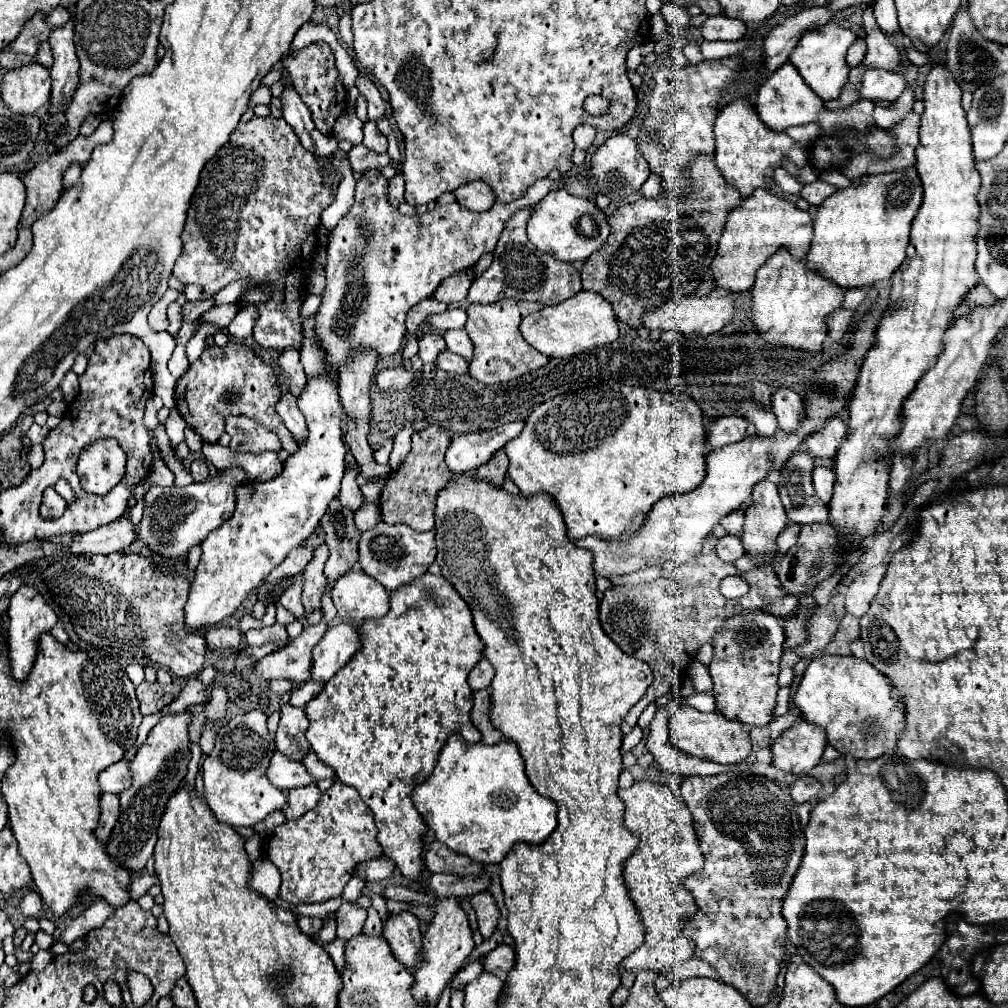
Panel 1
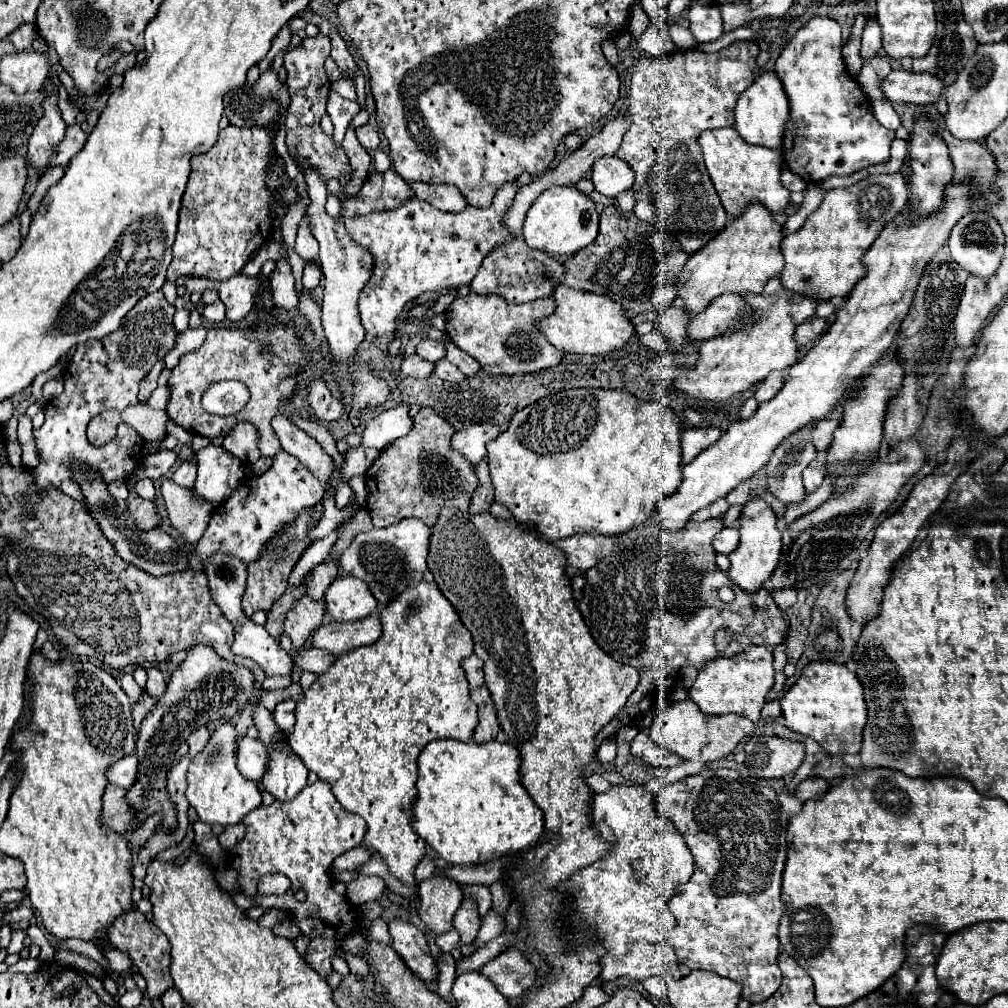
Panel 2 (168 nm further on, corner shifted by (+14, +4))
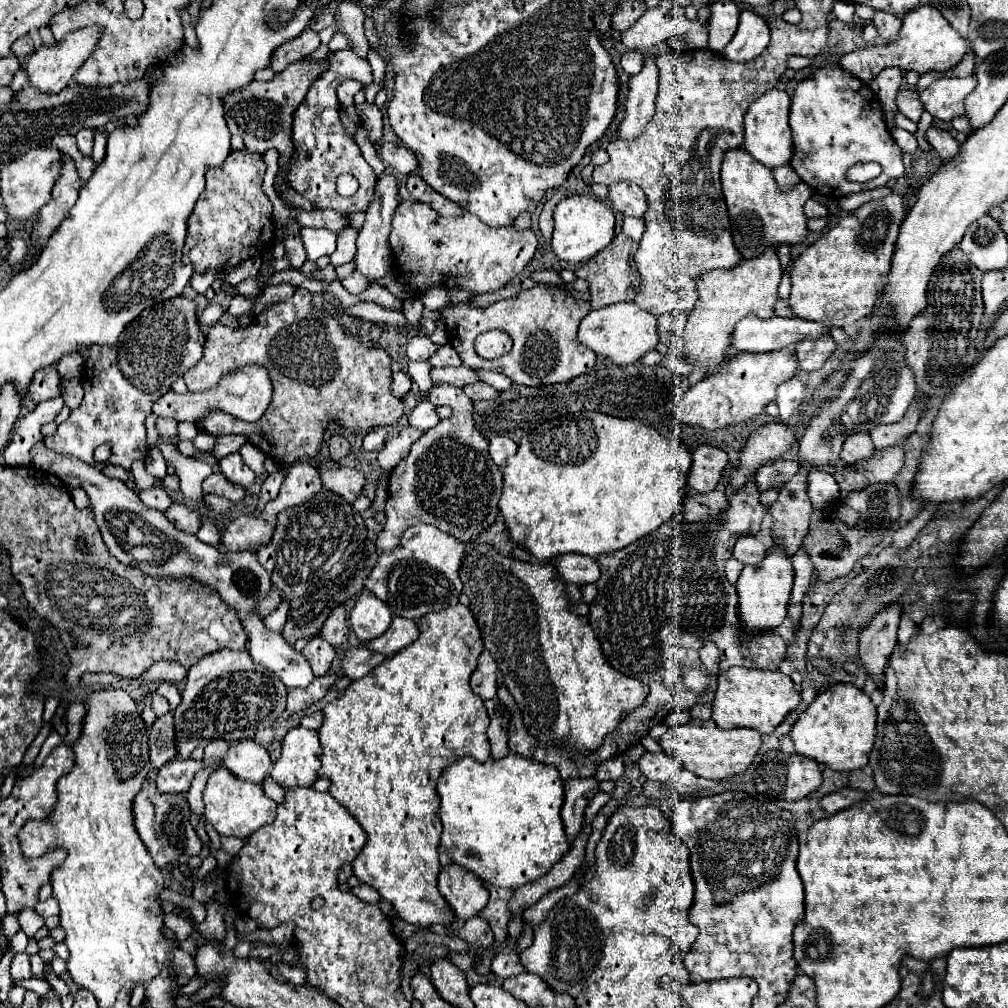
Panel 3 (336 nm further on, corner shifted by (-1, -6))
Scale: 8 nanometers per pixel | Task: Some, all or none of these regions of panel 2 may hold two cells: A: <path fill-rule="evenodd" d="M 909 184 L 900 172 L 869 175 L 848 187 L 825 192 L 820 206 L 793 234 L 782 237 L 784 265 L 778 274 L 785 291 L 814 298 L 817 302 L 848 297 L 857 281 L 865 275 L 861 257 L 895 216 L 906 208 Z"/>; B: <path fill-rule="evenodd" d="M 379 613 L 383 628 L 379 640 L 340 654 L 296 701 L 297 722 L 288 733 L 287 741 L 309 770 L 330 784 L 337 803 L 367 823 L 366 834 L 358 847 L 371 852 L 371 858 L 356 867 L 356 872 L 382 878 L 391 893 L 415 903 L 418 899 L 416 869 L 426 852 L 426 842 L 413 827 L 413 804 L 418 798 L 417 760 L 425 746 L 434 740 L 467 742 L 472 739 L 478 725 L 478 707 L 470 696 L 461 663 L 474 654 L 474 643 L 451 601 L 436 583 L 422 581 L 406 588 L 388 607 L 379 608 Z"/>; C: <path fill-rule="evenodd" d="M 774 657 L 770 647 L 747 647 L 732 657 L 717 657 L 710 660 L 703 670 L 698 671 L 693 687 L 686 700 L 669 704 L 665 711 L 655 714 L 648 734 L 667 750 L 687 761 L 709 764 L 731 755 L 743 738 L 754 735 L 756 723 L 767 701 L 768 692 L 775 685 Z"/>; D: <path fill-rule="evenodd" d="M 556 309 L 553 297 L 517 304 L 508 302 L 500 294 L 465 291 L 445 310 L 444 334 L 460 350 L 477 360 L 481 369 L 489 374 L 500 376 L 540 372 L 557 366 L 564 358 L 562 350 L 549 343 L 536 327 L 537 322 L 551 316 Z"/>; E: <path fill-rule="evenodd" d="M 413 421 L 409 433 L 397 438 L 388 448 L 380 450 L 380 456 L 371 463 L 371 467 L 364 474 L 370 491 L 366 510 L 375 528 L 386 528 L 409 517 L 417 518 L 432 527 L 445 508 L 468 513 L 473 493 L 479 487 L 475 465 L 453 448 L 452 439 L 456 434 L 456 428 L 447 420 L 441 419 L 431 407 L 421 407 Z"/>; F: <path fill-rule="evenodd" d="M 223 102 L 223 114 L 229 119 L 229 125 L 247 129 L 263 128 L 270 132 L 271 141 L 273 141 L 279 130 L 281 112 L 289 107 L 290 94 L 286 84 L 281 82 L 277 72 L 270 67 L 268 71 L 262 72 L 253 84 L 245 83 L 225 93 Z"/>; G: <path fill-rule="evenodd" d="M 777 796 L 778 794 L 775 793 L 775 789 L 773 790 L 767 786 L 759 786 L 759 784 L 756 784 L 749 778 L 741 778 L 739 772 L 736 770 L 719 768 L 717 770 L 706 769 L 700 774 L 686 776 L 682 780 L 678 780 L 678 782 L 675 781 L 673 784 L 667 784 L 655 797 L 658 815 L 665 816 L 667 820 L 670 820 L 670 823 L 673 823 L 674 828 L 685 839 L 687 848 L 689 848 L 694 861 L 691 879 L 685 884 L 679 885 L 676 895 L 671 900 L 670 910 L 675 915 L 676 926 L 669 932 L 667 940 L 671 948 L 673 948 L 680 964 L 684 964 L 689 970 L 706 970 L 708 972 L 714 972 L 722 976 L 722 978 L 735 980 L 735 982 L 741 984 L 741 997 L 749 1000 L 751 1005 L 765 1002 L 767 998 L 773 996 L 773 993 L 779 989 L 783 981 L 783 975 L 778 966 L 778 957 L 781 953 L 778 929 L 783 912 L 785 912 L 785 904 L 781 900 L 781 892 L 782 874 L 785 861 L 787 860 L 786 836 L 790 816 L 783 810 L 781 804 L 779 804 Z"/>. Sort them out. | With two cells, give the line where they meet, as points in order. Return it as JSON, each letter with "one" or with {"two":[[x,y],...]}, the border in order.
{"A":"one","B":"one","C":{"two":[[688,699],[705,713],[739,713],[755,723]]},"D":"one","E":"one","F":"one","G":"one"}

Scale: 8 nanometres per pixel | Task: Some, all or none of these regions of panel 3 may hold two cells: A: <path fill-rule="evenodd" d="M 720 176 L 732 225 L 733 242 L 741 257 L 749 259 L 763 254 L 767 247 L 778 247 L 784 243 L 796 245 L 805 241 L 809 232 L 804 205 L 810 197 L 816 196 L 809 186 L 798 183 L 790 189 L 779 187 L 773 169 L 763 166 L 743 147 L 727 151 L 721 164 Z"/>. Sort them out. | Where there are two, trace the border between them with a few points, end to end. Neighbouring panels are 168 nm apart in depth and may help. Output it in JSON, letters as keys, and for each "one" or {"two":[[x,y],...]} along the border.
{"A":"one"}

